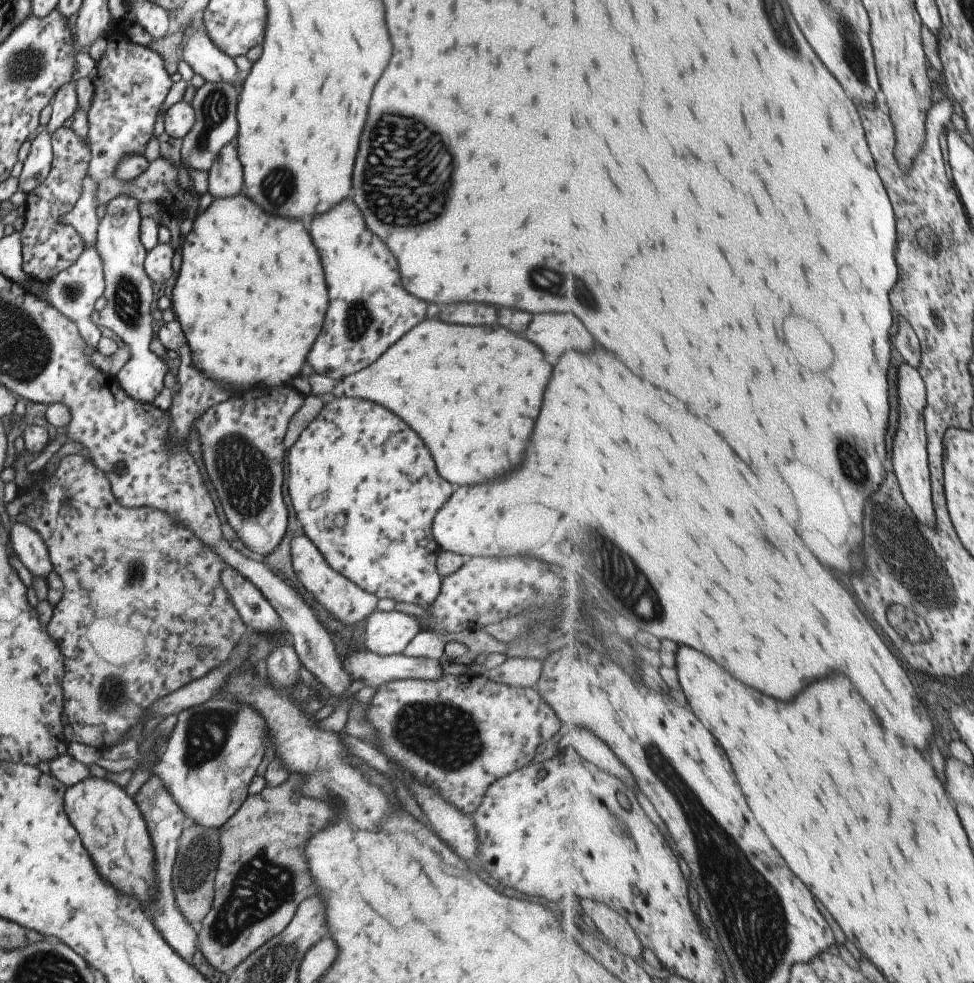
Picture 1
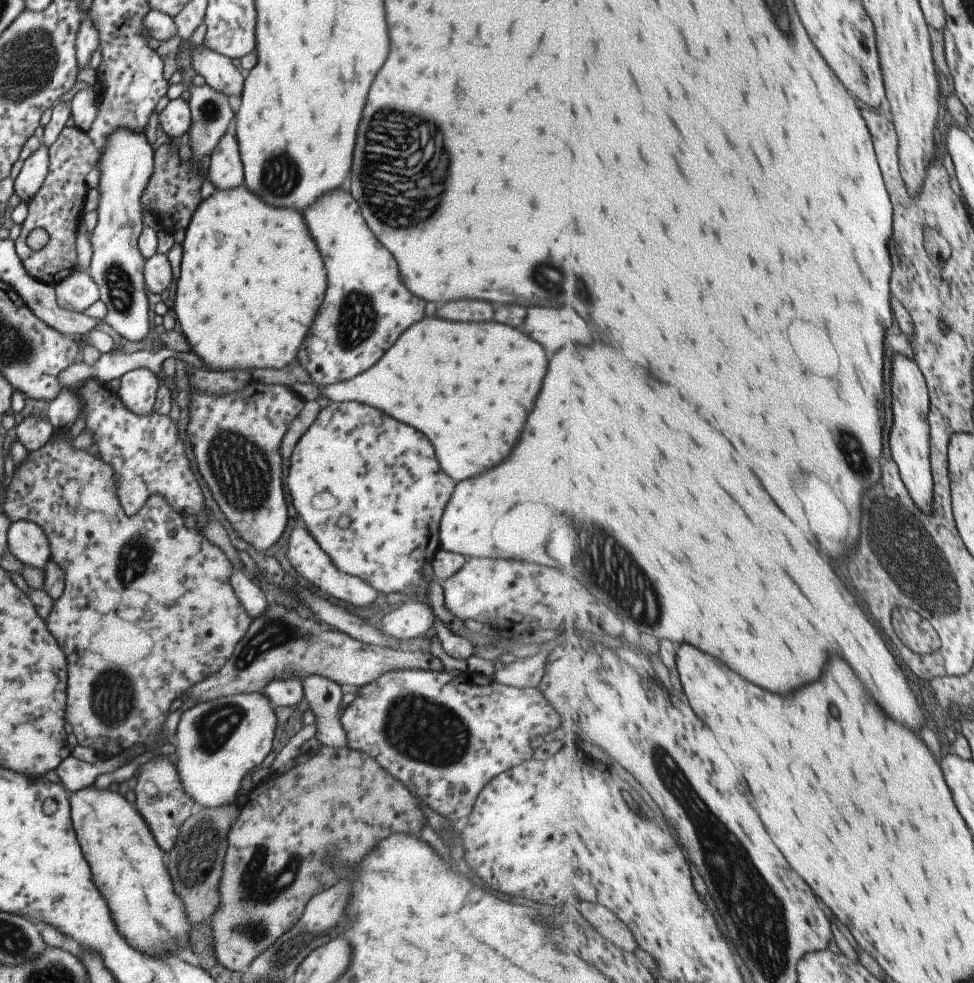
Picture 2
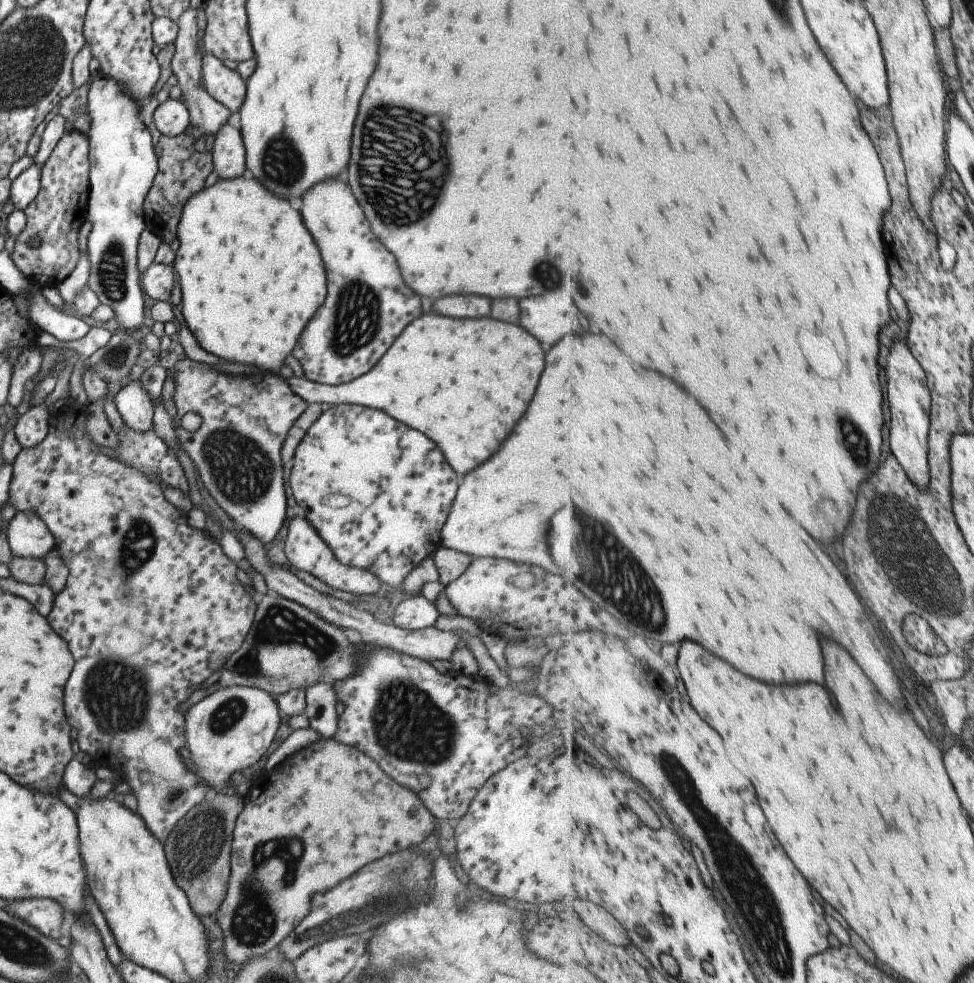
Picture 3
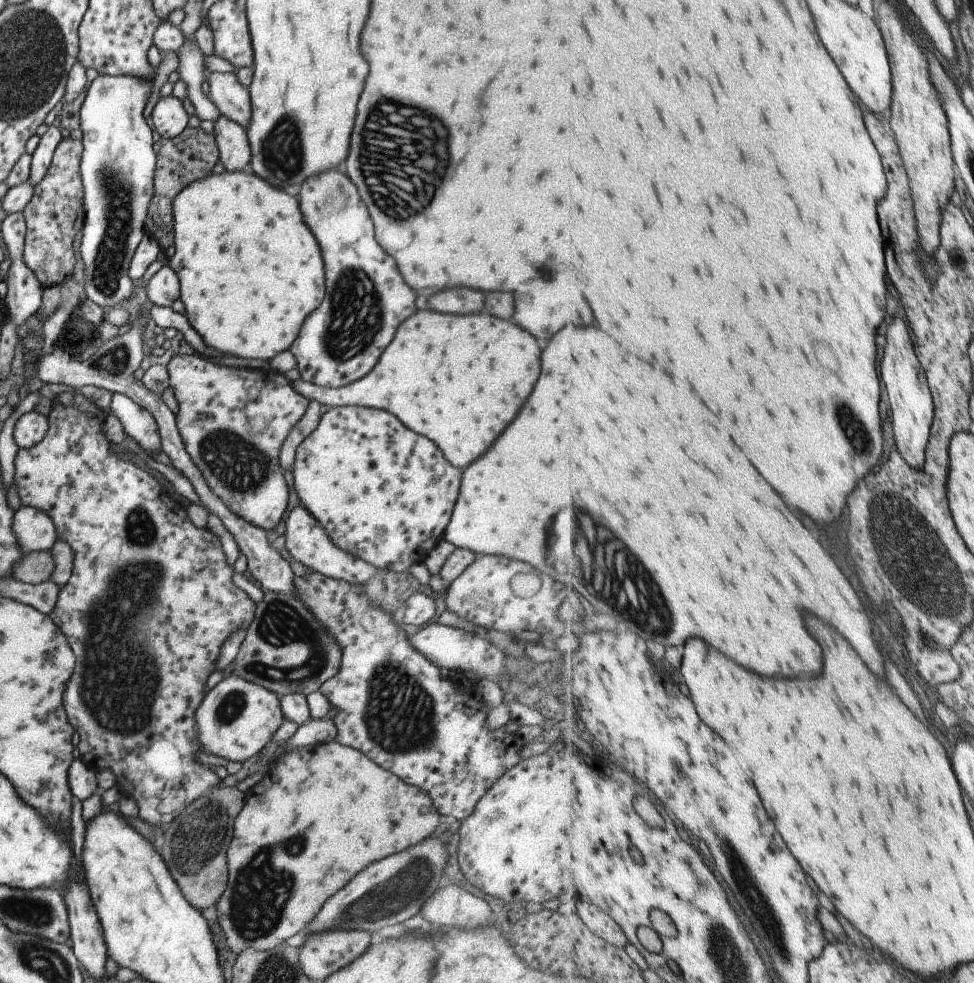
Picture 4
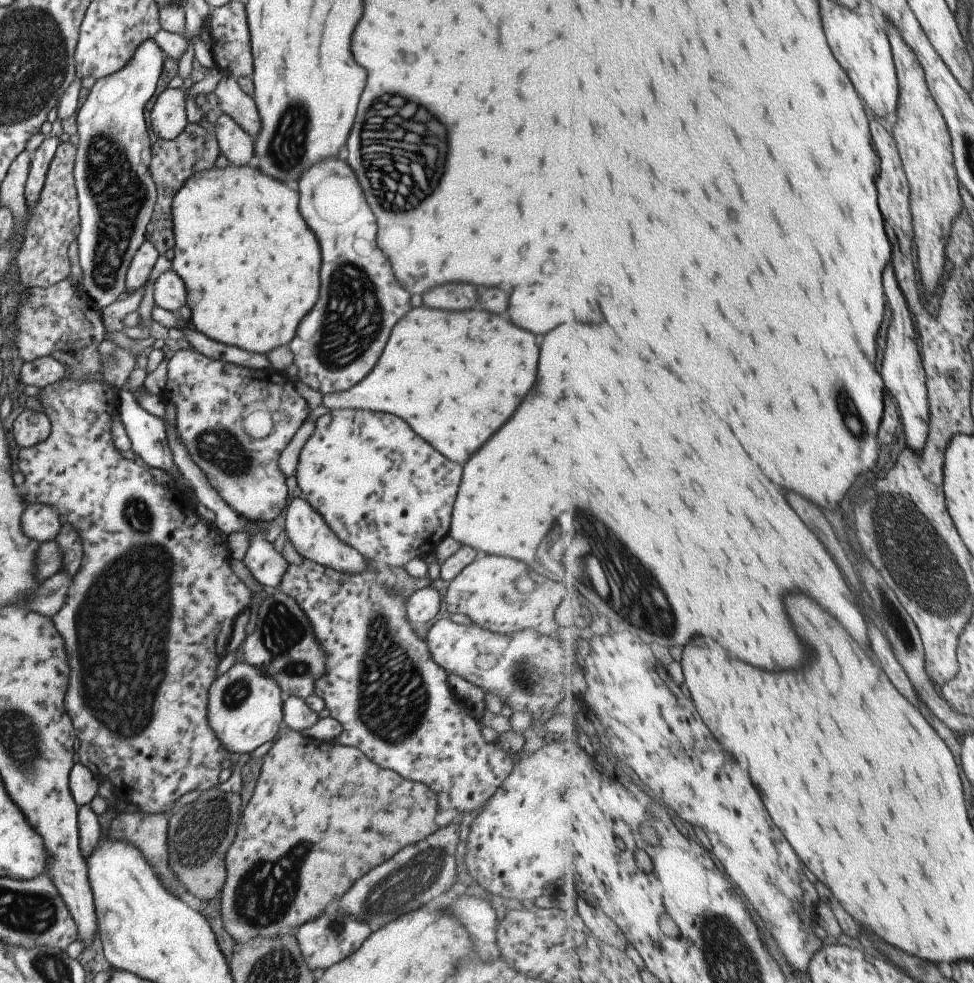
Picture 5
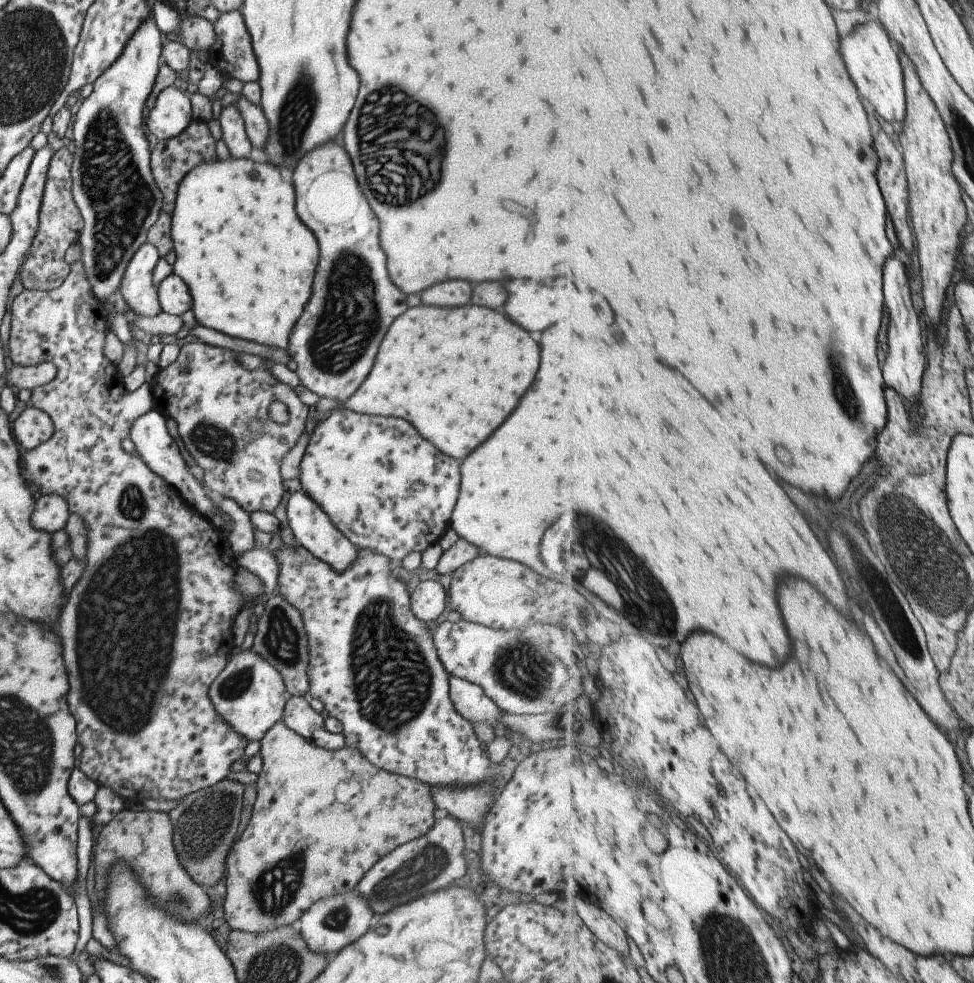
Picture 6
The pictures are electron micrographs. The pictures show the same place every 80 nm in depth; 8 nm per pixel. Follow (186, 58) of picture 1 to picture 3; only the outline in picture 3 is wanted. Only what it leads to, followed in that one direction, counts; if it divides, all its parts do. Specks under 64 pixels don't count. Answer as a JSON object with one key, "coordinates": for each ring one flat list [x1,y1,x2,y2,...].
{"coordinates":[[203,51,201,76,207,94,230,112,239,112,244,101,246,86,237,71,223,66,211,53]]}

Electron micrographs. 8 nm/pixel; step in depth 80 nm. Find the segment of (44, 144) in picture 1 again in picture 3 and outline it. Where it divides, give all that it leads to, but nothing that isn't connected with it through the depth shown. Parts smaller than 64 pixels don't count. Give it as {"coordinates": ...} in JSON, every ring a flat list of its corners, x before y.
{"coordinates":[[35,163,10,182,7,200,15,211,22,211,35,198,40,185,40,168]]}

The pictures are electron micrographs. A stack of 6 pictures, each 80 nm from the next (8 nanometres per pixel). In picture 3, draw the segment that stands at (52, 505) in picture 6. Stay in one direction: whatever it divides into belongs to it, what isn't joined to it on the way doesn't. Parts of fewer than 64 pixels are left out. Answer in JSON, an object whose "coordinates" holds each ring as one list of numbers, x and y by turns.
{"coordinates":[[17,511,7,524,7,542,11,554,41,559,55,541,44,522,31,511]]}

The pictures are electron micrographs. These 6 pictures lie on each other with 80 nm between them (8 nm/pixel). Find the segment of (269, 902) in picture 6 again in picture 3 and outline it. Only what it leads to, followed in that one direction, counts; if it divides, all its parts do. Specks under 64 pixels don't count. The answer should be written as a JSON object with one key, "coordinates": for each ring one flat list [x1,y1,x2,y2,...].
{"coordinates":[[334,738,321,739,313,742,307,748,299,750,297,754,293,754,287,761,277,765,273,770,262,774,261,779,257,779,253,786,246,793,244,805,241,812,236,816,234,829,232,830,232,839,230,844,229,855,229,876,226,886,225,898,214,912,217,924,222,932,222,946,225,956,234,962,235,966,240,966,251,957,263,957,269,952,275,950,278,944,296,929,296,926,309,914,309,902,313,892,315,894,323,894,327,890,331,890,335,884,339,884,341,880,349,878,355,870,359,870,361,866,365,866,371,860,377,860,385,854,391,852,399,852,411,846,417,846,425,836,429,836,429,832,433,830,433,822,435,817,423,806,421,799,408,788,397,784,388,774,383,774,379,770,376,762,369,760,361,751,342,745]]}

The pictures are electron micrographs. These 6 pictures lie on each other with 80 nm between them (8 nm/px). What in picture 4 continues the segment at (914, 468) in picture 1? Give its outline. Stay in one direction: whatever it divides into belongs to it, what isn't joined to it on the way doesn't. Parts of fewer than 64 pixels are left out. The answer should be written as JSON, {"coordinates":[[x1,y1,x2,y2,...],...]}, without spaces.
{"coordinates":[[897,313,896,319,887,334,887,352,881,364,881,376,885,380,887,400,893,410,893,434,895,448,905,457,911,466,923,469,926,463,928,444,932,434,934,421,934,398,929,384,929,375,915,354,915,345,911,340,911,329,902,314]]}

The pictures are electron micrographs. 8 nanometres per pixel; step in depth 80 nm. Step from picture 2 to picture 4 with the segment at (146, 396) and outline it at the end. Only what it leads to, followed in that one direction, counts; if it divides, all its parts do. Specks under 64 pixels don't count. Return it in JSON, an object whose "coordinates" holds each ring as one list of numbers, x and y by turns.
{"coordinates":[[113,393,111,413,121,423,123,432,137,442,137,446,153,459,155,452,162,452,157,426,151,414,124,393]]}

